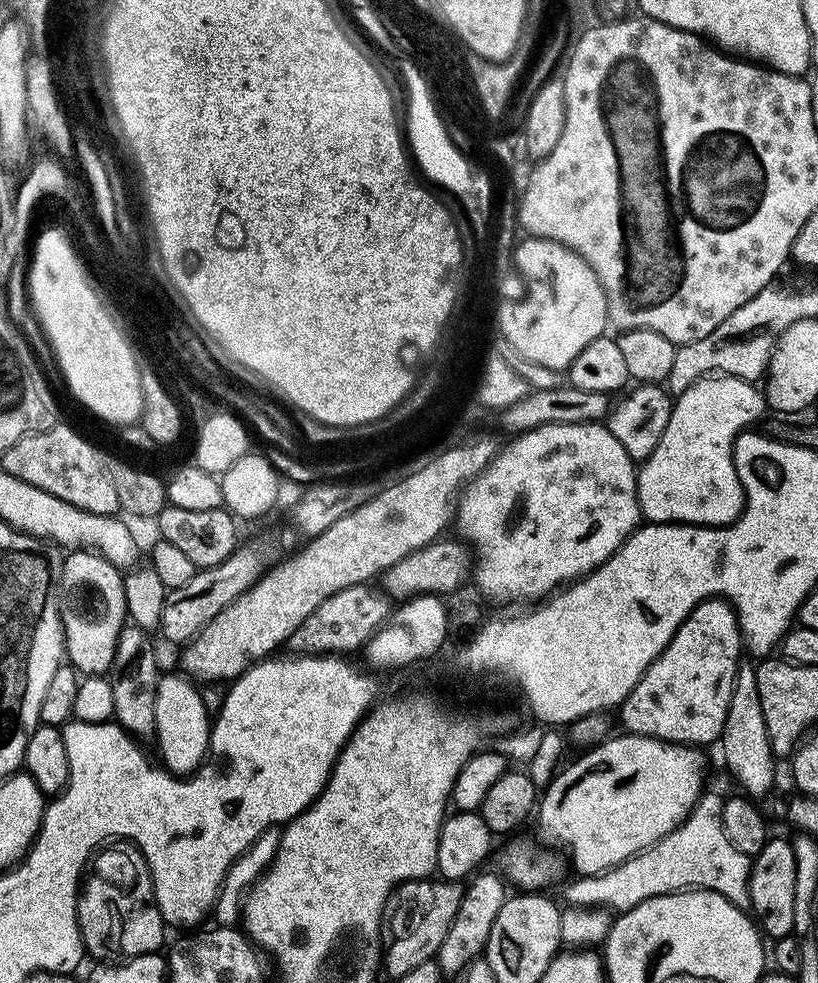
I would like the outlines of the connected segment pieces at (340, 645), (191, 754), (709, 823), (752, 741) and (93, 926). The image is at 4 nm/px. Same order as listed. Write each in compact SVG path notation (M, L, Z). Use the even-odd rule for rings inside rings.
M371 583L355 584L338 594L330 594L298 630L288 639L287 647L296 654L327 656L329 654L352 654L355 648L363 649L365 644L390 619L394 604L387 592Z
M161 675L157 682L157 696L154 702L156 719L154 740L160 743L163 767L169 772L185 777L196 771L208 755L210 739L210 712L200 697L195 683L187 675ZM196 687L196 688L195 688Z
M711 790L705 791L692 807L692 812L673 832L664 836L656 844L645 848L636 856L621 863L618 867L609 868L597 876L583 876L568 883L562 890L564 901L571 907L603 907L621 912L651 897L663 896L666 893L685 891L686 889L706 888L709 892L722 894L734 906L745 910L751 909L750 886L748 876L752 872L750 857L742 854L742 850L734 850L730 838L726 838L726 830L722 830L722 806L725 797Z
M741 663L736 670L736 684L732 687L730 702L726 710L726 726L718 741L724 751L724 764L732 776L741 784L749 797L761 798L772 788L776 780L777 757L772 755L770 738L766 734L766 718L762 718L762 698L758 694L756 664Z
M112 842L93 851L76 897L76 922L79 934L84 939L84 951L89 957L93 956L93 961L96 962L123 962L132 960L135 956L144 956L148 952L159 953L165 947L166 925L156 905L152 872L135 844Z

